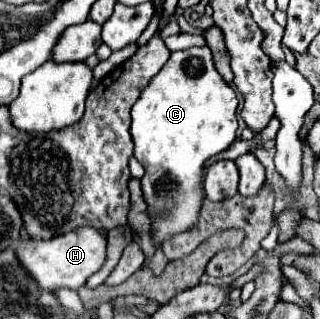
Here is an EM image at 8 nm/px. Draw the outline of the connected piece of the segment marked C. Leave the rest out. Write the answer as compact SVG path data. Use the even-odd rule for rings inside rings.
M190 47L184 51L174 51L166 65L152 77L148 87L142 91L140 99L134 103L130 135L134 141L134 157L146 169L142 177L142 191L144 201L148 205L148 217L152 221L152 237L158 245L174 239L180 233L190 231L198 223L198 215L206 199L204 163L210 157L226 151L234 143L238 129L236 107L236 93L216 71L208 47Z

